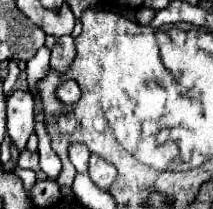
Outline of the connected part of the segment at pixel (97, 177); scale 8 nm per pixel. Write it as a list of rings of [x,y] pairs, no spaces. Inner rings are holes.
[[[98,155],[90,157],[90,171],[88,173],[100,189],[108,189],[116,179],[116,169],[110,167],[110,163],[104,163],[104,159],[100,159]]]

